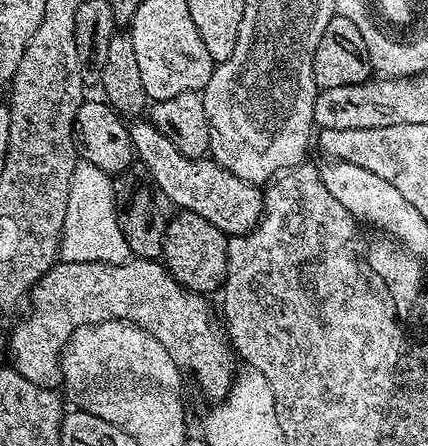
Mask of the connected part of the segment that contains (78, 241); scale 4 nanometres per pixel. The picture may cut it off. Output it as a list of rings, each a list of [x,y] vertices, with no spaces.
[[[80,161],[69,184],[69,204],[65,208],[59,258],[64,262],[104,262],[116,266],[131,257],[129,244],[125,244],[125,236],[121,236],[121,228],[117,224],[112,175],[101,172],[101,168],[93,164]]]

